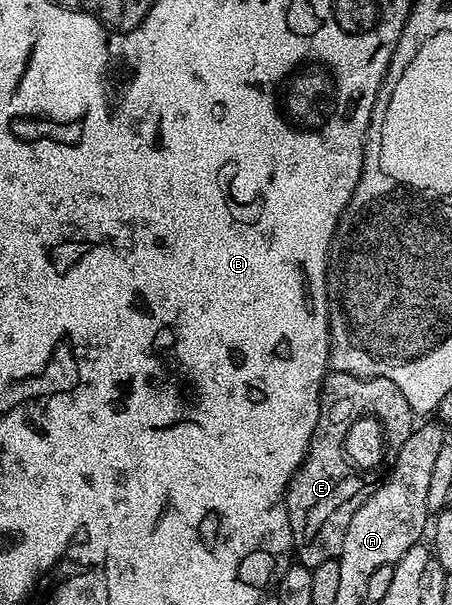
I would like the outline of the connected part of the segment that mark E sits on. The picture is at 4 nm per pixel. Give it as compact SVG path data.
M329 371L320 391L318 426L300 469L288 483L286 497L294 556L299 563L310 569L339 557L342 538L346 538L346 526L350 526L354 510L358 510L358 506L366 502L368 493L374 487L373 481L360 477L363 475L349 463L344 450L348 427L363 421L365 417L380 421L387 451L392 454L402 450L402 442L410 438L414 427L414 413L410 402L406 402L406 394L402 394L402 390L398 390L398 386L390 382L390 378Z

